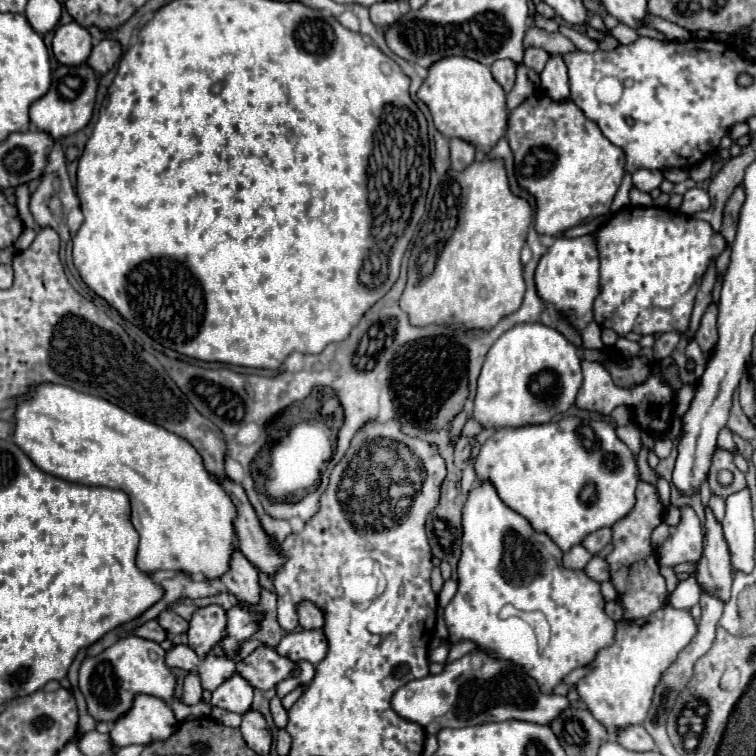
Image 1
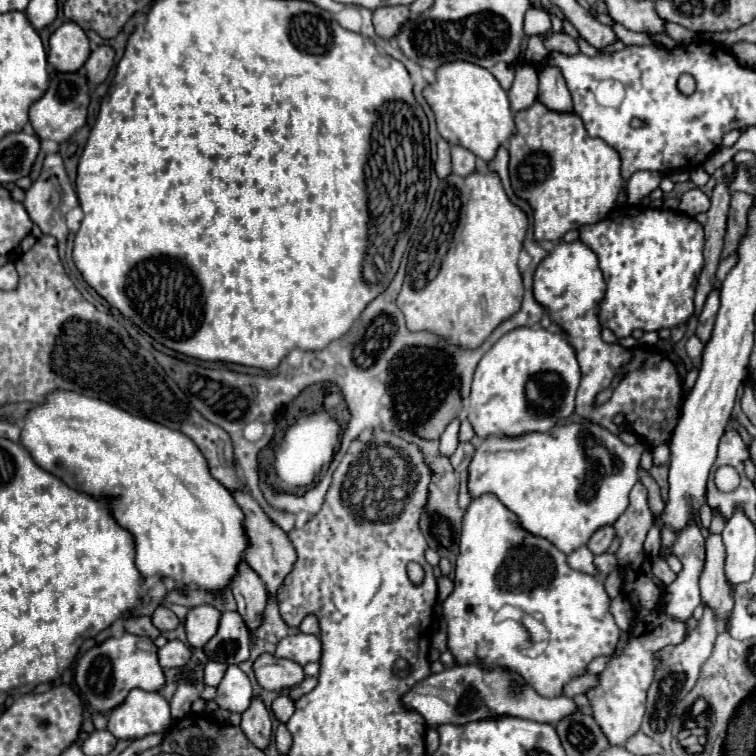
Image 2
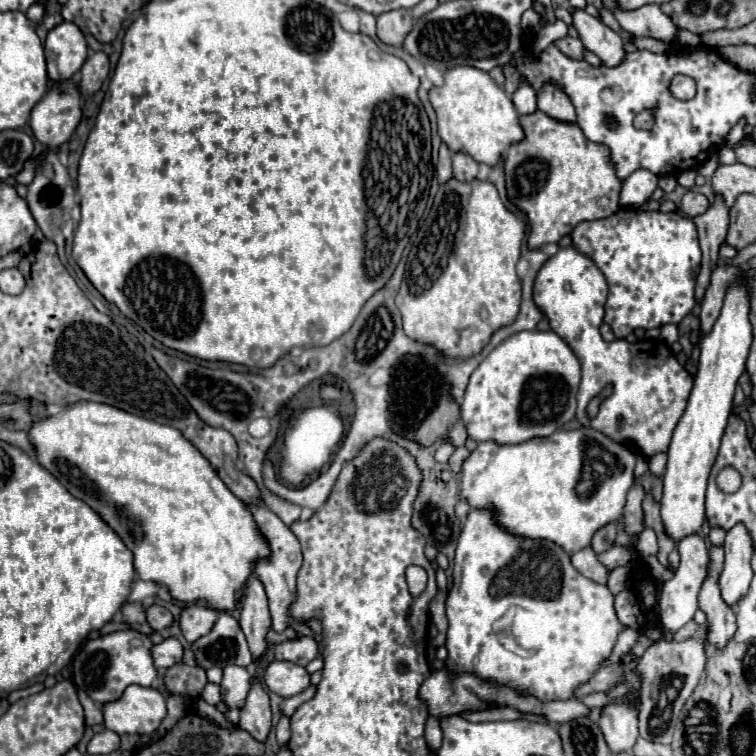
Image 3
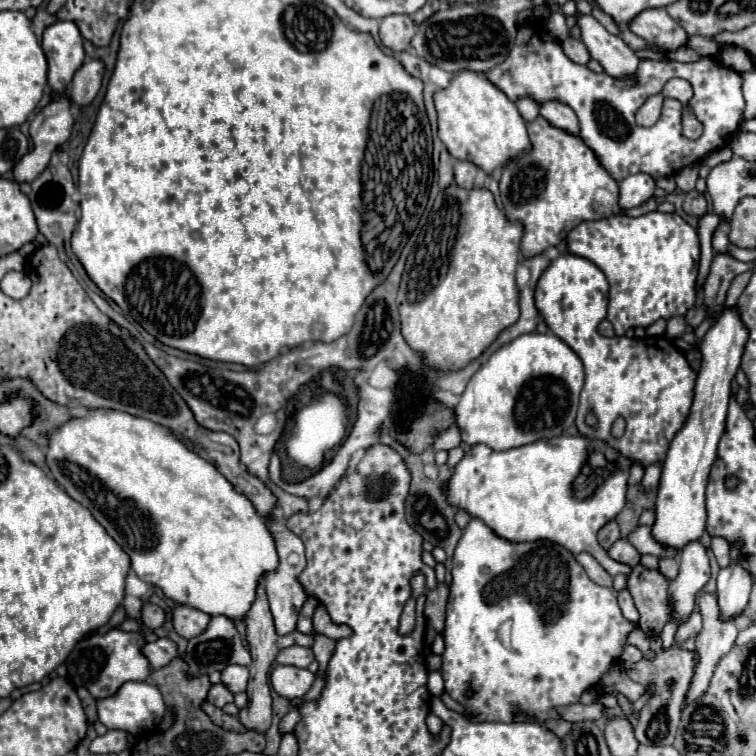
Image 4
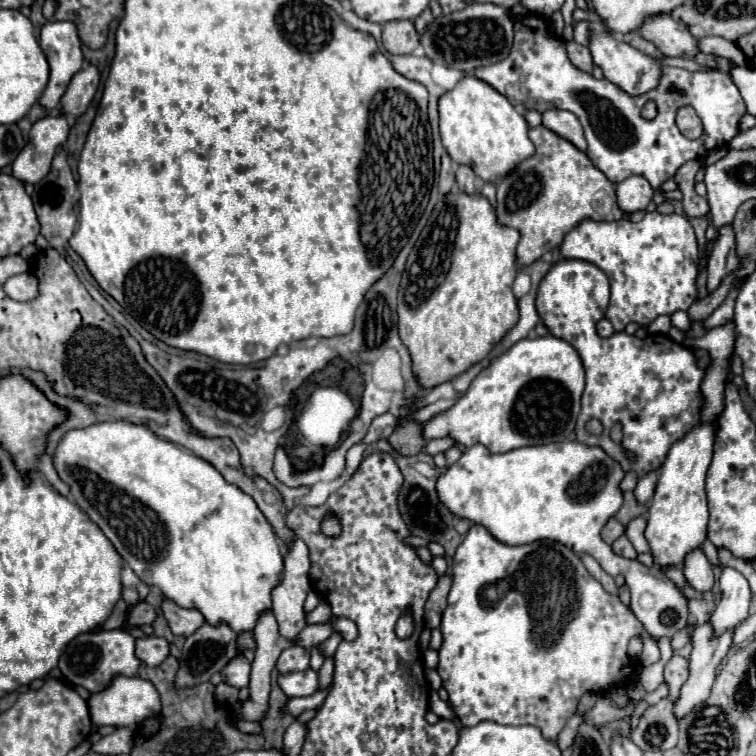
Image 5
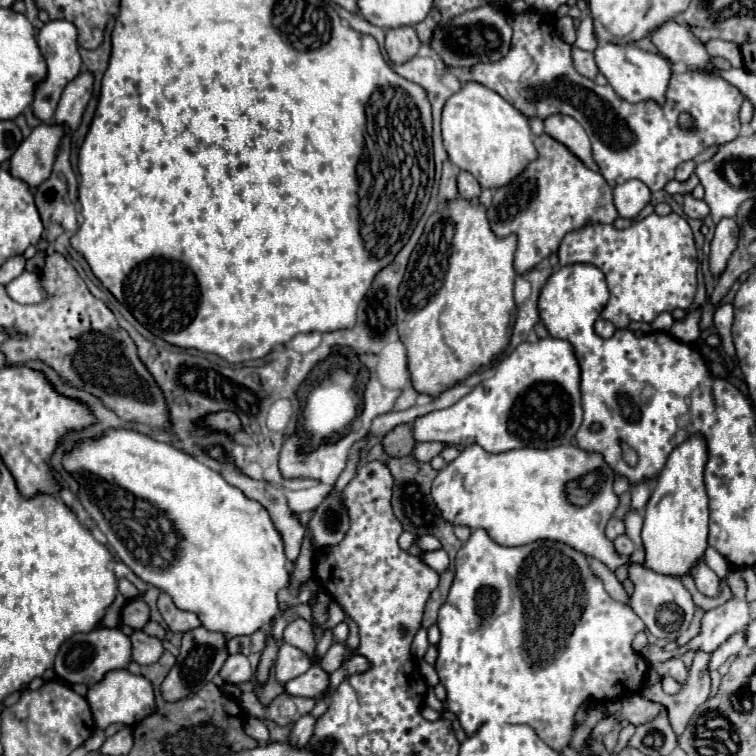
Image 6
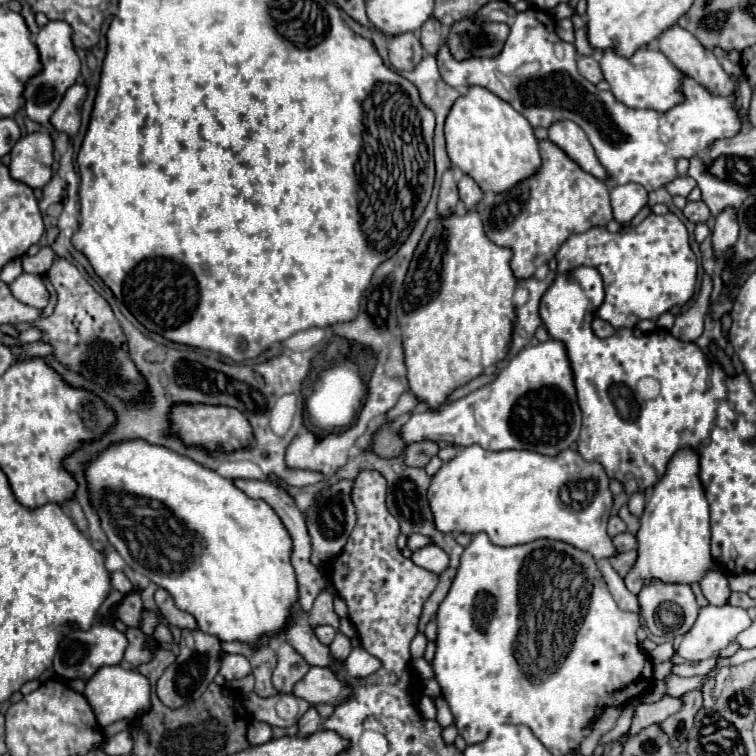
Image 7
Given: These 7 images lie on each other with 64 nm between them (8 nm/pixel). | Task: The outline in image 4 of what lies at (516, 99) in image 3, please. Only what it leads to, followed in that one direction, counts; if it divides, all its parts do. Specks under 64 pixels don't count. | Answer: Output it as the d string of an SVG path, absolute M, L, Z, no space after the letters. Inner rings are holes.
M520 98L518 102L516 102L516 106L518 106L518 110L520 110L520 114L522 114L522 118L526 120L526 122L534 122L538 116L540 116L540 106L534 102L534 100L528 100L528 98Z

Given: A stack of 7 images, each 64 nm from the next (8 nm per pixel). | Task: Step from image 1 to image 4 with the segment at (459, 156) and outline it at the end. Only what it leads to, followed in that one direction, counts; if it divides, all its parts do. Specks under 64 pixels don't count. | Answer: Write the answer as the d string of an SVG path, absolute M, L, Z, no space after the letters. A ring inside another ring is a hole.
M456 162L454 164L454 180L460 188L470 190L474 186L476 172L478 172L478 168L472 162Z

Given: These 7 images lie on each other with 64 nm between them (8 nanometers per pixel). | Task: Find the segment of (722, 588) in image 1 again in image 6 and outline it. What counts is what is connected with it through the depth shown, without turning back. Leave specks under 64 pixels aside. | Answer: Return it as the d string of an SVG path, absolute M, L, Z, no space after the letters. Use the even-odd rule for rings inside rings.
M696 652L694 664L690 668L690 676L676 696L664 694L660 682L644 688L644 698L652 698L654 702L662 702L668 706L668 720L676 736L682 736L682 732L690 722L690 716L696 712L700 704L708 700L708 692L710 692L710 676L706 670L708 658L710 654L704 656L704 652Z

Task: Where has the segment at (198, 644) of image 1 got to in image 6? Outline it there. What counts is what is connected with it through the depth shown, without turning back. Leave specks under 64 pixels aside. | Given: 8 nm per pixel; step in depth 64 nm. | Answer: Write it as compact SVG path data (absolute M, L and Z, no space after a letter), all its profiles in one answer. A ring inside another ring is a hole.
M160 592L160 596L158 596L158 610L164 616L164 620L166 620L166 624L168 624L168 628L172 632L188 632L188 630L200 626L200 620L198 620L196 614L178 610L174 606L172 598L168 594L164 594L164 592Z

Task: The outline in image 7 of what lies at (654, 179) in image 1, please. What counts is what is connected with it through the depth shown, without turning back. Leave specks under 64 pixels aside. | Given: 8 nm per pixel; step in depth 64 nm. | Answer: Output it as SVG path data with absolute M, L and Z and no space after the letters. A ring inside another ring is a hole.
M622 184L610 190L612 214L620 224L628 224L648 202L648 192L640 184Z

